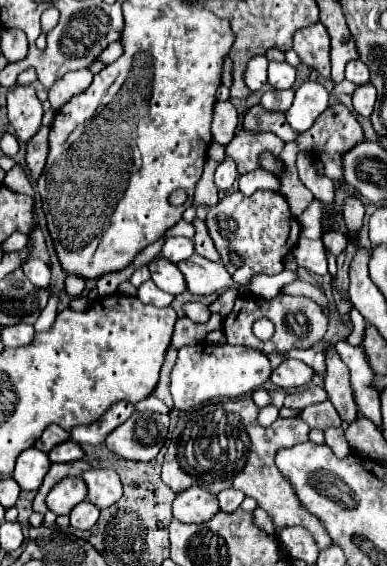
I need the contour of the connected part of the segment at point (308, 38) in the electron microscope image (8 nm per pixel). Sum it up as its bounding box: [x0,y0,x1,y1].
[293,22,329,78]

